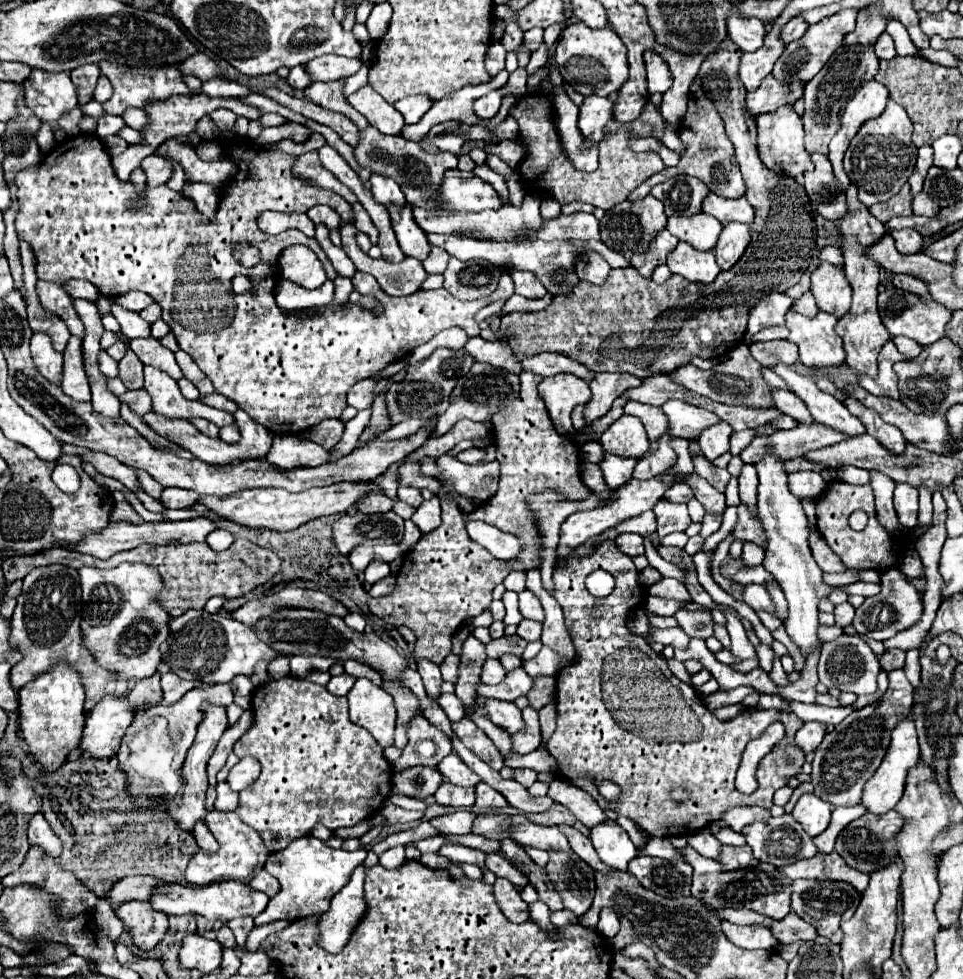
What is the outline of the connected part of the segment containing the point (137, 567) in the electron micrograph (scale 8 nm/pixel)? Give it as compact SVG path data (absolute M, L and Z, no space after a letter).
M121 564L113 570L95 570L95 568L81 568L81 590L83 590L83 640L85 646L95 654L97 662L109 670L115 670L121 678L149 678L157 672L161 662L159 646L167 640L167 622L171 614L161 606L159 596L167 592L161 576L149 564Z

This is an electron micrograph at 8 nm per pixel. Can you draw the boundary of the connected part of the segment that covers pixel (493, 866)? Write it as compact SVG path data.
M487 854L485 864L487 864L487 868L489 868L495 876L507 878L511 884L521 884L521 886L527 884L527 880L523 878L523 874L521 874L511 862L507 862L507 860L505 860L503 856L499 856L499 854Z

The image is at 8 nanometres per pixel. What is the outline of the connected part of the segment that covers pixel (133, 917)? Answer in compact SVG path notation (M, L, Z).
M123 902L123 906L119 906L115 914L129 928L133 944L141 950L151 950L157 942L163 940L163 934L167 930L167 916L153 910L149 902Z

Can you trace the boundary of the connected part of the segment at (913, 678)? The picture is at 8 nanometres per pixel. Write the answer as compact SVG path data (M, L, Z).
M913 648L913 650L907 650L907 664L905 664L905 674L909 678L909 682L913 684L913 688L919 686L919 674L921 674L921 668L919 668L919 650Z

